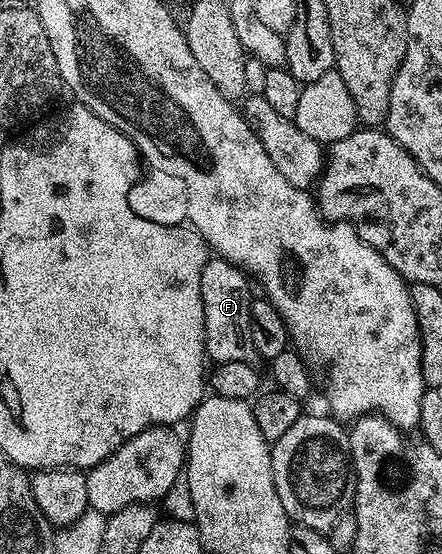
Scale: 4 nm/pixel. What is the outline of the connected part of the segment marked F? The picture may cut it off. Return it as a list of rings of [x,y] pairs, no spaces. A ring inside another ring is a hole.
[[[220,256],[210,257],[201,273],[201,299],[205,321],[205,352],[213,364],[239,360],[256,363],[255,344],[251,341],[251,304],[254,291],[249,291],[250,279],[244,270],[232,266]]]

